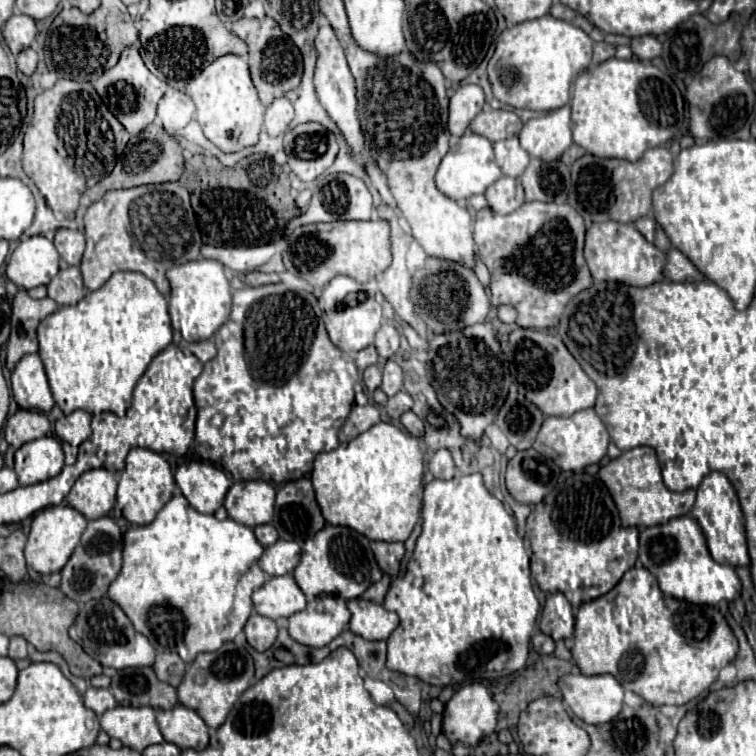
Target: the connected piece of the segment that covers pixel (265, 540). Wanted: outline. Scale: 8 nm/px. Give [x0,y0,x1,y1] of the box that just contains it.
[254,524,278,546]

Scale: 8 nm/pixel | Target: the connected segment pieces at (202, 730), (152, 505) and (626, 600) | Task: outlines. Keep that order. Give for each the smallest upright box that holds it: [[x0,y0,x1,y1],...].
[[156,704,208,750],[118,448,176,526],[572,566,738,706]]

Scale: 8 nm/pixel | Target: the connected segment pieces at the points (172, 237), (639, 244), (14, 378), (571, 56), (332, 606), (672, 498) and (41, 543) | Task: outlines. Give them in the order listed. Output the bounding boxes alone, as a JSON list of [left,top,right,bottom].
[[82,182,202,296],[584,220,666,286],[10,354,54,412],[488,16,594,112],[288,596,350,648],[598,446,696,526],[24,504,86,576]]

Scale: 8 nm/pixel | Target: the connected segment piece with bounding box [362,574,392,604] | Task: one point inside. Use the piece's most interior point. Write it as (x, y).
(376, 592)

